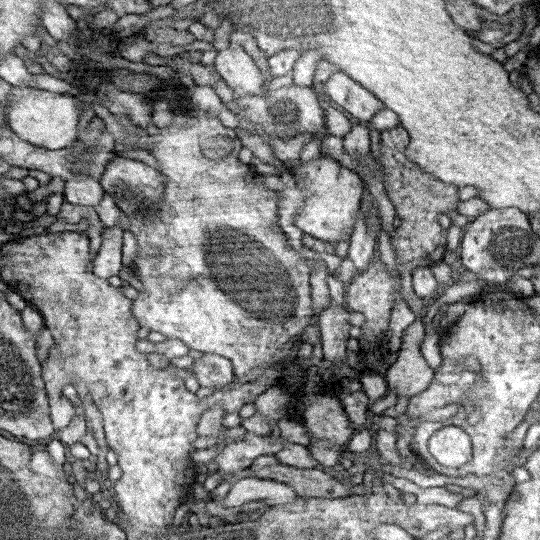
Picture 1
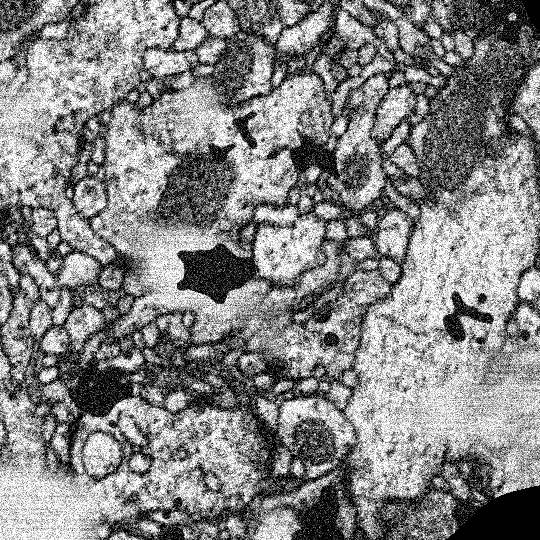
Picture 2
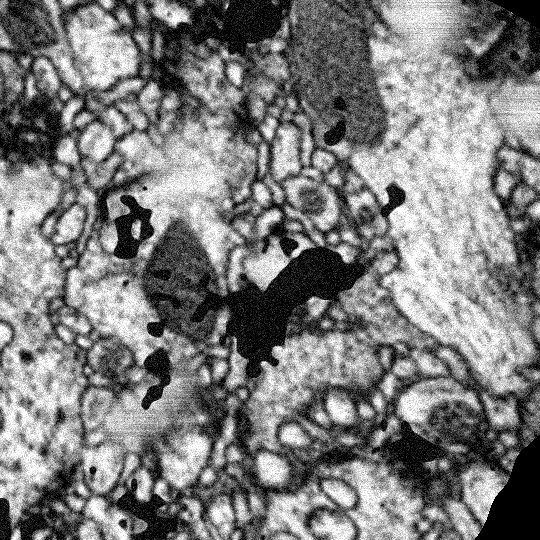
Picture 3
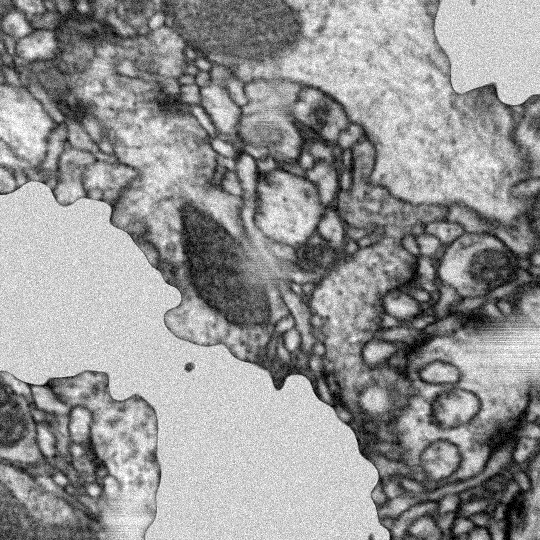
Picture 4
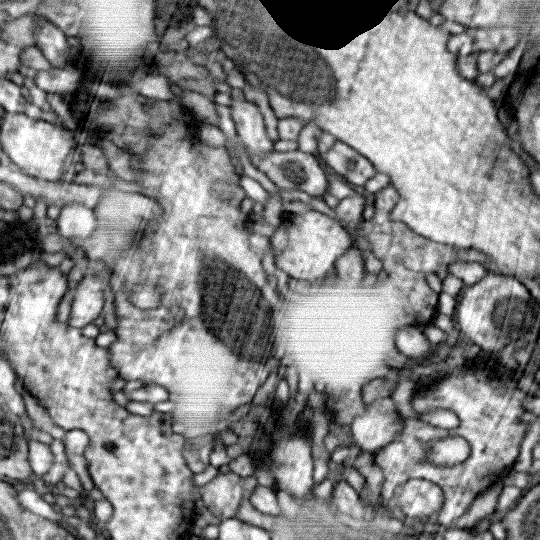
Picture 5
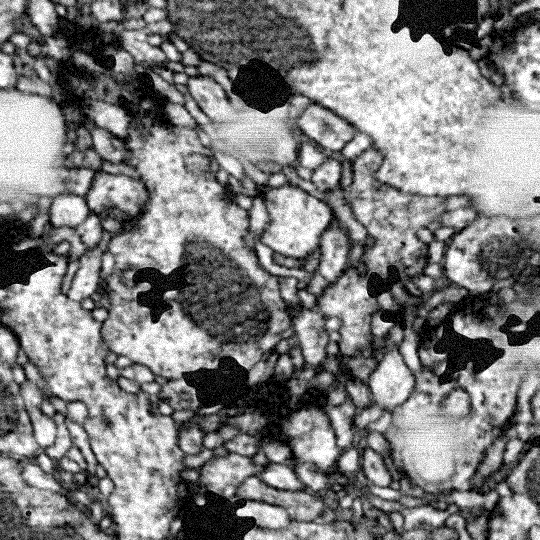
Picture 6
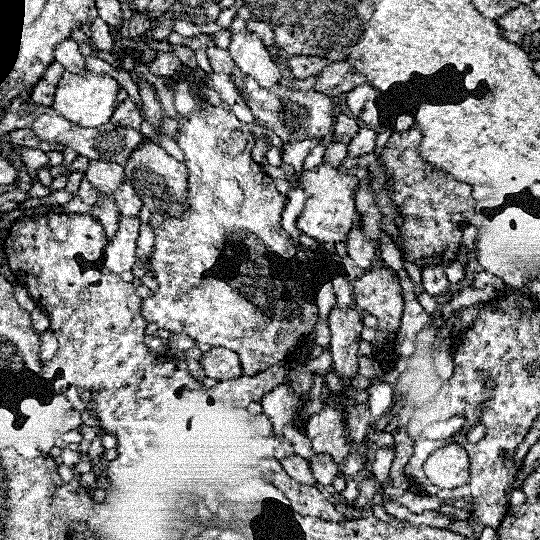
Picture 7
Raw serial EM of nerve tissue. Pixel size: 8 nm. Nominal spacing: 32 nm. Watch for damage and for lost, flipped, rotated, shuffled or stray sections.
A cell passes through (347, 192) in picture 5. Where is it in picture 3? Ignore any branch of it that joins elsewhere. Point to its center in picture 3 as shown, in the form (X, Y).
(347, 236)

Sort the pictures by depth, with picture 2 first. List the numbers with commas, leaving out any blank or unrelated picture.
2, 7, 1, 6, 5, 3, 4

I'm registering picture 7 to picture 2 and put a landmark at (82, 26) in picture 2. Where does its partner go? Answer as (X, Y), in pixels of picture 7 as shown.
(57, 321)

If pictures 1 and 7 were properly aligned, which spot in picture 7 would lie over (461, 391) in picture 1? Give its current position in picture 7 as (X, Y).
(468, 404)

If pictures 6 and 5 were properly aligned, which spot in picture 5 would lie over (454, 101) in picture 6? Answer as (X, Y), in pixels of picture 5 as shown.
(467, 147)

